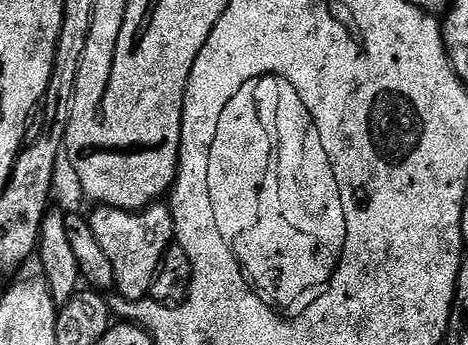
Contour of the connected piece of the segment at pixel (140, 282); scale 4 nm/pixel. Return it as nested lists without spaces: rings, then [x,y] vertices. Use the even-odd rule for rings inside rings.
[[[154,203],[147,209],[130,211],[127,209],[111,209],[108,207],[94,208],[94,213],[88,214],[91,231],[95,231],[95,239],[103,247],[107,259],[111,259],[111,268],[115,270],[115,289],[120,296],[129,301],[144,301],[149,297],[155,275],[159,271],[159,263],[169,245],[174,244],[173,211],[168,204]]]

